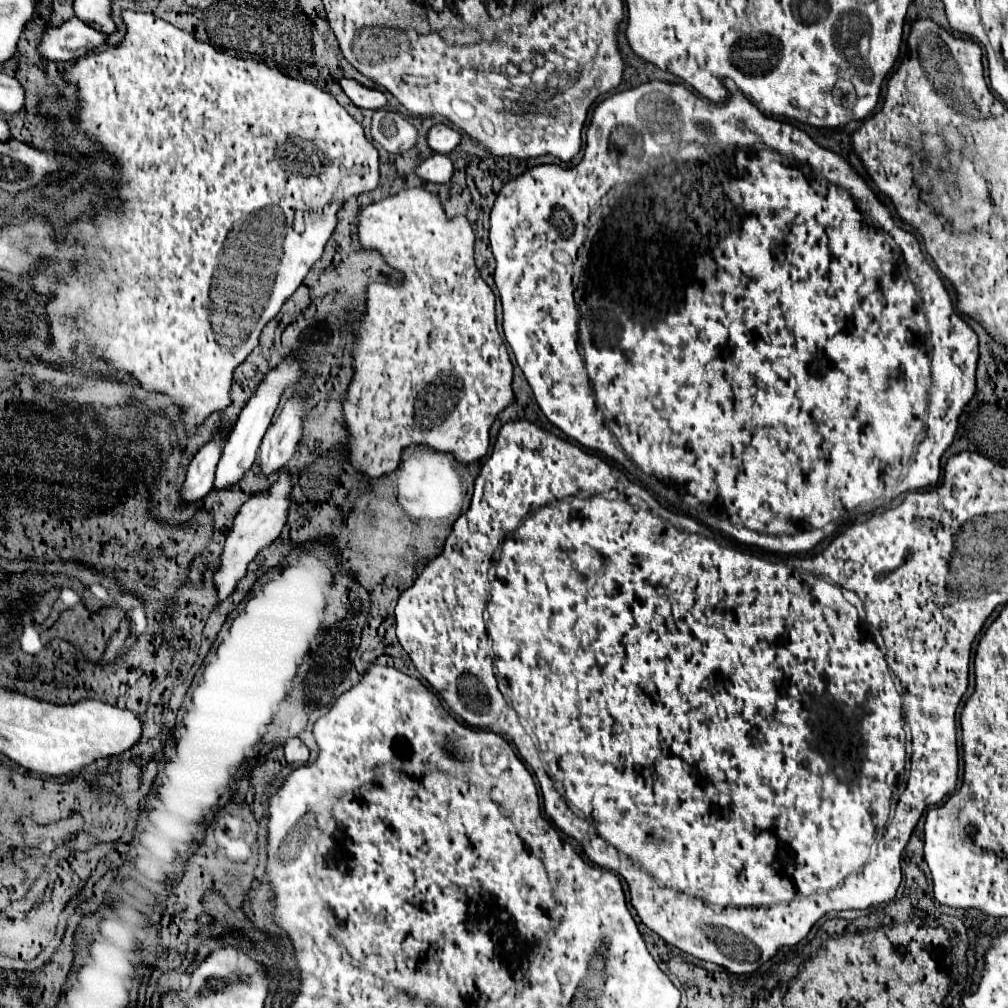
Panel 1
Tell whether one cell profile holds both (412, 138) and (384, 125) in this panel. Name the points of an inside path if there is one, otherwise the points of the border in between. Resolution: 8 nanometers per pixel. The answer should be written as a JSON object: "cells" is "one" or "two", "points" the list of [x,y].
{"cells":"one","points":[[393,115]]}

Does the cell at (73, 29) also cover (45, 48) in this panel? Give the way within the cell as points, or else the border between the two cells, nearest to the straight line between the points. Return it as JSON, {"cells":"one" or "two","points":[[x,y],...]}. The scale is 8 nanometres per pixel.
{"cells":"one","points":[[59,36]]}

